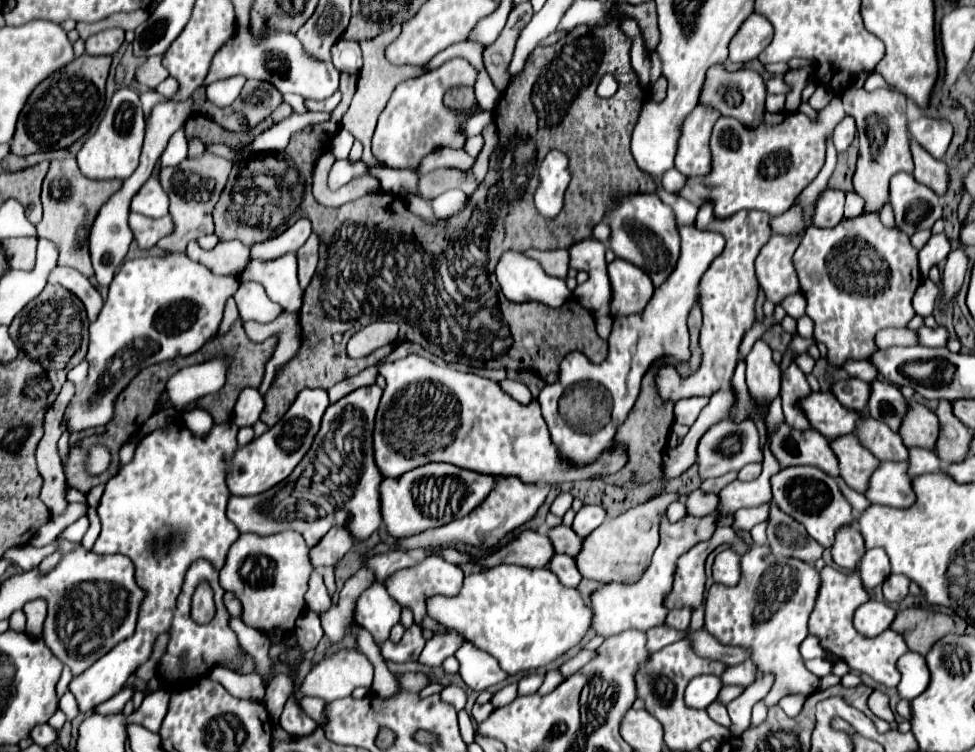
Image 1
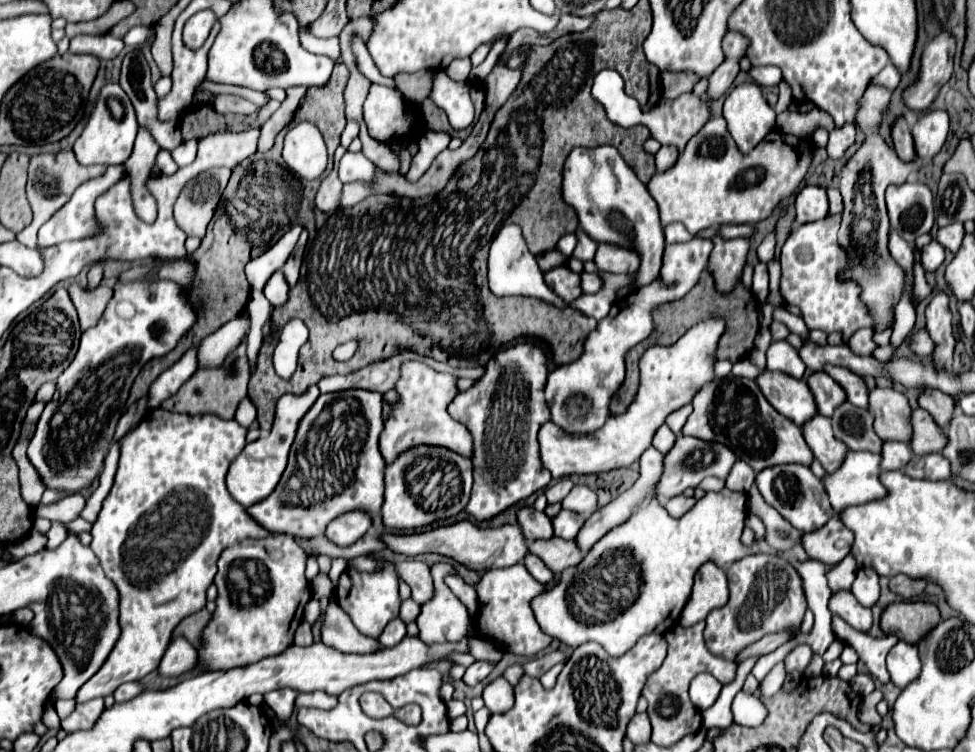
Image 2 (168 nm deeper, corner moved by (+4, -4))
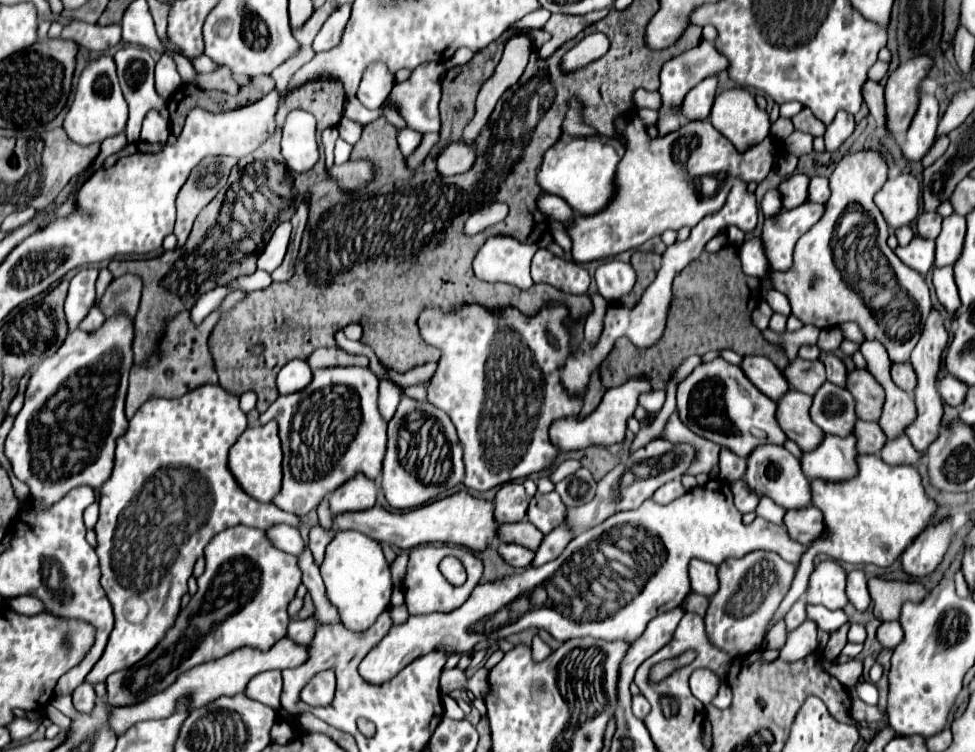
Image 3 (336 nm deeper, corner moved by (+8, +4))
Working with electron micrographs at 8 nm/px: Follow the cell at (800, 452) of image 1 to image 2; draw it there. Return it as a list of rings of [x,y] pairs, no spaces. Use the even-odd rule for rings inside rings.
[[[732,375],[712,379],[696,391],[696,395],[692,397],[692,407],[694,411],[690,413],[682,433],[730,447],[756,473],[772,465],[810,465],[814,461],[810,449],[806,447],[806,441],[802,439],[800,427],[778,411],[774,411],[774,407],[766,401],[762,391],[758,391],[758,385],[752,379]]]

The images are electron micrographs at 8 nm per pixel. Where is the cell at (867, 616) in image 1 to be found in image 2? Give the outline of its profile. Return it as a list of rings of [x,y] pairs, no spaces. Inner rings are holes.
[[[850,591],[832,593],[828,607],[830,607],[832,615],[842,617],[848,625],[856,627],[858,631],[868,631],[872,625],[872,611],[862,607]]]

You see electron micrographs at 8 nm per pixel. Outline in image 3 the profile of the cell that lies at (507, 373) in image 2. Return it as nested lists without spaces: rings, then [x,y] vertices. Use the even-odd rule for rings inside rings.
[[[462,305],[462,307],[456,309],[456,313],[442,313],[440,309],[430,309],[430,307],[428,307],[428,309],[424,309],[424,311],[420,313],[418,325],[420,325],[420,333],[422,333],[424,341],[430,343],[430,345],[434,345],[434,347],[438,347],[438,349],[442,349],[440,365],[438,365],[436,373],[432,375],[430,385],[428,385],[428,401],[434,403],[438,409],[446,411],[446,415],[452,419],[456,431],[458,431],[460,443],[462,443],[462,447],[464,447],[464,465],[466,465],[464,485],[466,485],[468,489],[484,493],[484,491],[490,491],[492,487],[500,487],[500,485],[504,485],[504,483],[508,483],[508,481],[522,479],[522,477],[528,477],[528,475],[532,475],[532,473],[540,473],[540,471],[548,469],[548,467],[554,463],[554,459],[556,459],[556,455],[558,455],[558,449],[548,441],[548,427],[550,427],[550,423],[552,423],[554,419],[560,419],[560,417],[564,417],[564,415],[580,413],[582,403],[584,403],[582,399],[572,399],[572,397],[564,391],[562,383],[558,381],[558,367],[564,363],[564,359],[566,359],[568,353],[570,353],[570,351],[568,351],[568,341],[570,341],[570,337],[568,337],[568,329],[566,329],[566,319],[568,319],[568,315],[566,315],[566,313],[568,313],[568,311],[566,311],[564,305],[550,305],[550,307],[542,309],[542,311],[540,311],[538,315],[534,315],[534,317],[526,317],[526,315],[522,315],[520,311],[516,311],[516,309],[512,309],[512,307],[510,307],[510,309],[504,309],[504,311],[498,311],[498,313],[490,313],[490,311],[486,311],[484,307],[480,307],[480,305]]]

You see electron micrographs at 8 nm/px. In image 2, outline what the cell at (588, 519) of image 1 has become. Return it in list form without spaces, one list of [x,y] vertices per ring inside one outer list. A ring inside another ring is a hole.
[[[560,509],[560,513],[552,517],[554,535],[560,539],[574,539],[574,535],[578,533],[578,527],[582,527],[584,521],[586,521],[584,515],[568,511],[568,509]]]

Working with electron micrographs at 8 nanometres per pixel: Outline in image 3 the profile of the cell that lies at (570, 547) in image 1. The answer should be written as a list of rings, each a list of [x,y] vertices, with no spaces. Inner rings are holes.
[[[506,483],[496,493],[496,521],[498,523],[520,523],[526,521],[526,507],[530,497],[520,483]]]

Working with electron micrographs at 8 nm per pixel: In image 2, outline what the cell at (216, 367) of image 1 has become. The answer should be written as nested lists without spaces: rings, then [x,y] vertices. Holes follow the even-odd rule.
[[[232,319],[218,327],[212,335],[208,335],[200,343],[198,351],[198,367],[218,367],[226,359],[226,355],[240,345],[248,331],[248,319]]]

